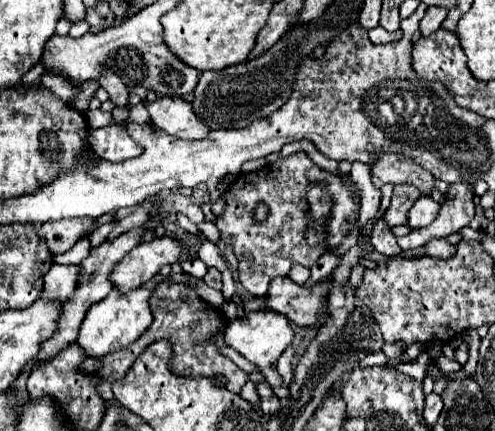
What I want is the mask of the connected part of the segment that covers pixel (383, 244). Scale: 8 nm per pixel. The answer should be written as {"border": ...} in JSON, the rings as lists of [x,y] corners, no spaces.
{"border":[[[377,218],[373,224],[373,232],[371,232],[371,242],[375,246],[377,252],[381,254],[399,254],[399,244],[397,238],[393,236],[391,228],[387,228],[385,218]]]}

